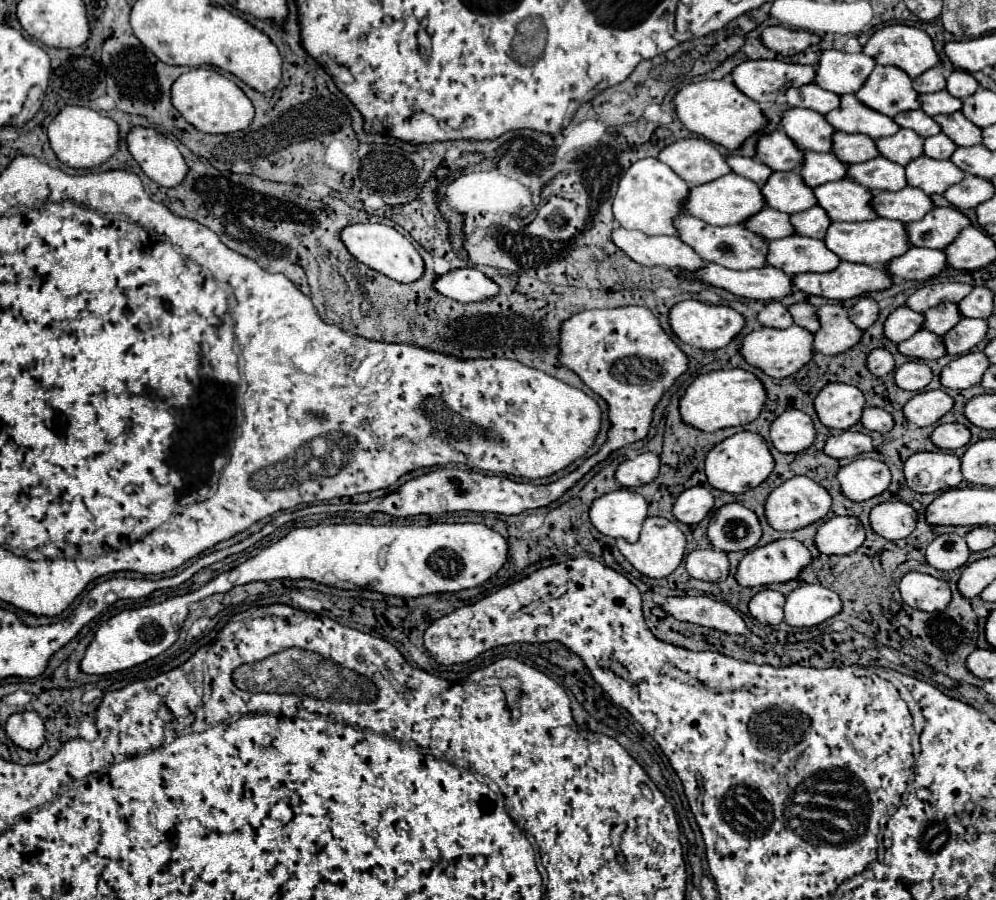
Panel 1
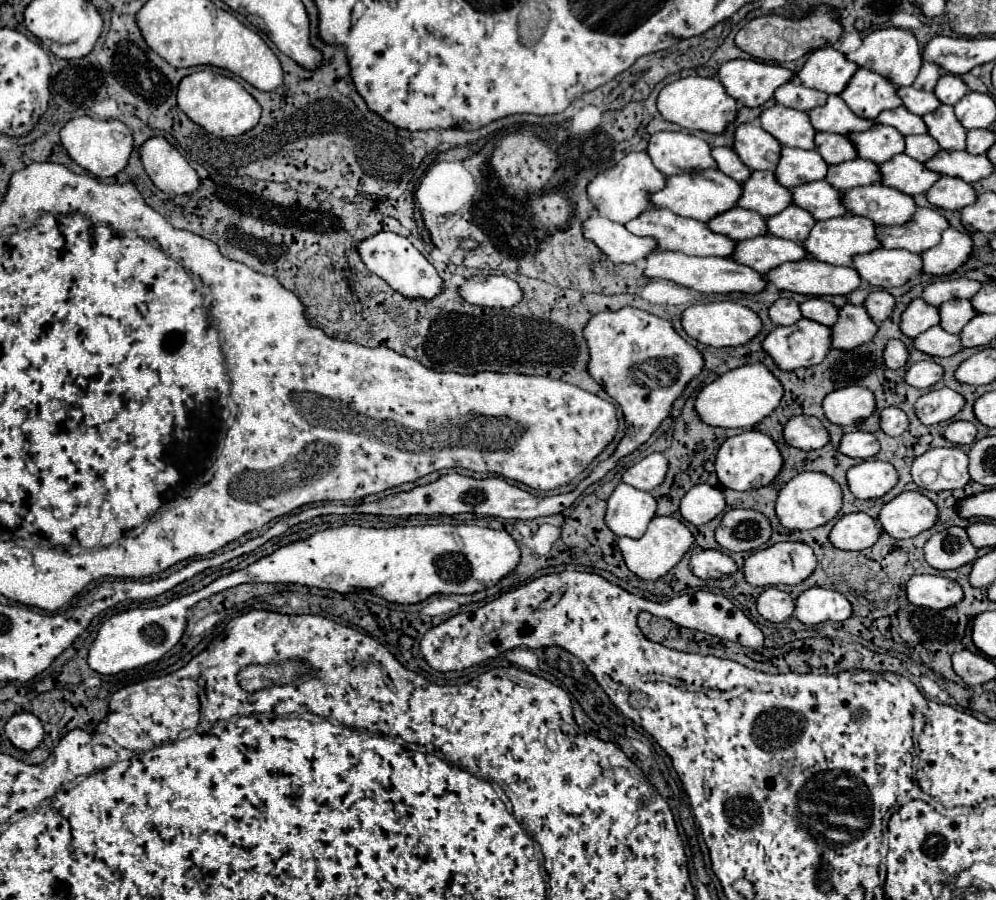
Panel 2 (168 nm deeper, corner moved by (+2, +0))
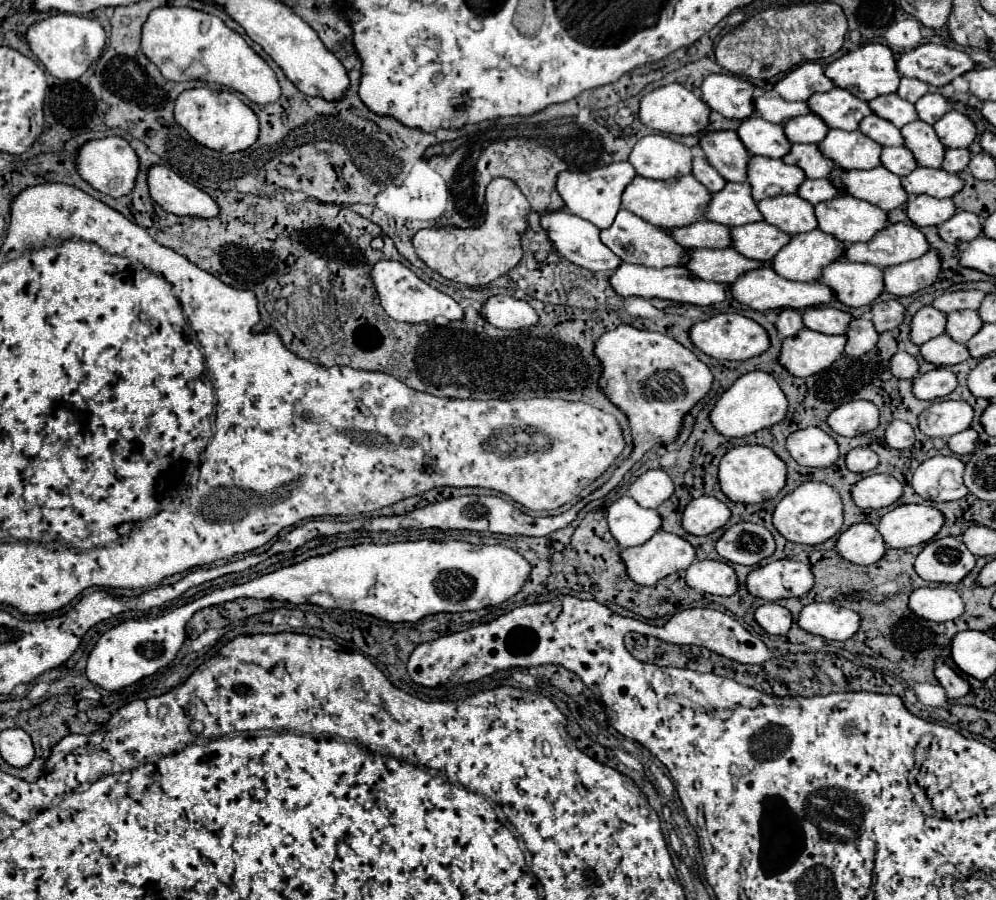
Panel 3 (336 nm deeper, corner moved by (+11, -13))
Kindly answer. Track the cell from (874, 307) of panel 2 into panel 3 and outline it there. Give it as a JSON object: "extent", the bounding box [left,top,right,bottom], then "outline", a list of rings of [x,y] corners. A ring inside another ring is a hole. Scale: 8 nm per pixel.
{"extent":[871,299,905,333],"outline":[[[889,299],[889,301],[879,301],[871,307],[873,311],[873,323],[875,323],[875,329],[879,333],[883,331],[889,331],[889,329],[895,329],[903,317],[905,317],[905,305],[897,299]]]}

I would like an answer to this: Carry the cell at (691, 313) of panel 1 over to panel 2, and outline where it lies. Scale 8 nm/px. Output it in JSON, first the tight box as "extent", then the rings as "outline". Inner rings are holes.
{"extent":[682,302,762,348],"outline":[[[710,302],[710,304],[694,304],[688,306],[682,312],[682,328],[686,330],[686,334],[706,346],[714,346],[714,348],[722,348],[722,346],[742,346],[748,340],[752,340],[760,328],[762,322],[758,318],[756,312],[752,312],[750,308],[736,304],[736,302]]]}

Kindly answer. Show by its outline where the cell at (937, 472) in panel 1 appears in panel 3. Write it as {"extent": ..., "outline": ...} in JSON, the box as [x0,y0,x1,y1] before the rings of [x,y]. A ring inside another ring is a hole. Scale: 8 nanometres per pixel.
{"extent":[913,457,969,501],"outline":[[[931,457],[913,473],[913,489],[929,501],[955,501],[969,493],[963,483],[965,463],[959,457]]]}

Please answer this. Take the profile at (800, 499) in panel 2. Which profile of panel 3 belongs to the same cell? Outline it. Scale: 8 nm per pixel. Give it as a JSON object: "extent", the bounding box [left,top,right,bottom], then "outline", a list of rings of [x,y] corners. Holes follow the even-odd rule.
{"extent":[773,481,843,545],"outline":[[[805,481],[793,493],[785,495],[777,503],[775,513],[773,513],[773,525],[791,543],[819,545],[819,543],[827,541],[827,539],[831,539],[833,535],[837,535],[841,525],[843,525],[843,503],[841,503],[841,497],[827,483]]]}

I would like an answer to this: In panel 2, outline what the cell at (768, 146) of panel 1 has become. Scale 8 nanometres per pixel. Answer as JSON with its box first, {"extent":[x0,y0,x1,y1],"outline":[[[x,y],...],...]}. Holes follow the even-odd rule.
{"extent":[734,122,782,170],"outline":[[[756,122],[738,126],[734,148],[740,160],[752,170],[776,170],[782,152],[782,144],[772,134],[766,134],[766,130],[756,126]]]}

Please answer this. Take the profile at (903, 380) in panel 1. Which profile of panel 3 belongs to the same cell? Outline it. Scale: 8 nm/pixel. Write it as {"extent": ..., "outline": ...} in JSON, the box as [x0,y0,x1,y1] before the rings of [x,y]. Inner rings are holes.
{"extent":[913,367,957,401],"outline":[[[937,367],[925,375],[919,375],[913,381],[913,393],[925,401],[945,397],[951,391],[955,391],[955,387],[957,387],[957,375],[947,367]]]}

